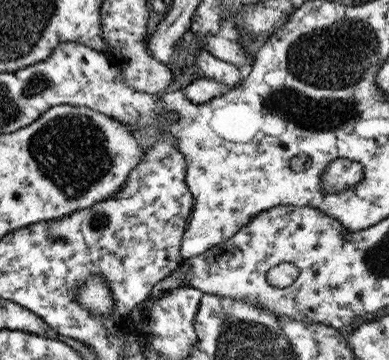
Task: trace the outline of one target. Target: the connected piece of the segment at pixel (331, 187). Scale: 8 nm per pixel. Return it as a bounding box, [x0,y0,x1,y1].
[321,158,365,192]

